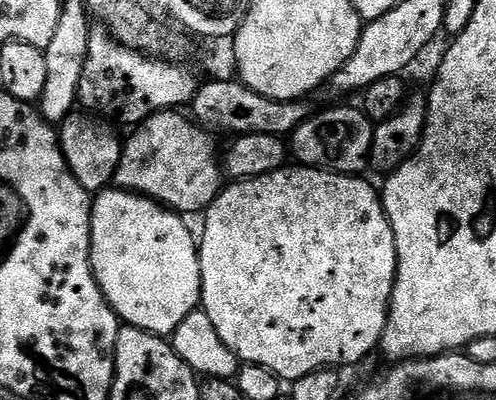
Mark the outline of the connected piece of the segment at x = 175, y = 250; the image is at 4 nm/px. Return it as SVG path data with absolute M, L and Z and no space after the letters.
M107 187L94 194L91 202L91 270L105 295L105 299L111 305L112 311L119 316L124 326L132 329L144 329L147 333L154 333L155 336L164 339L170 338L175 328L185 319L186 316L200 308L203 300L201 291L201 263L199 262L199 247L196 234L191 234L191 229L186 225L180 214L170 210L166 205L151 200L150 197L140 197L138 193L129 193L126 189L118 187Z

